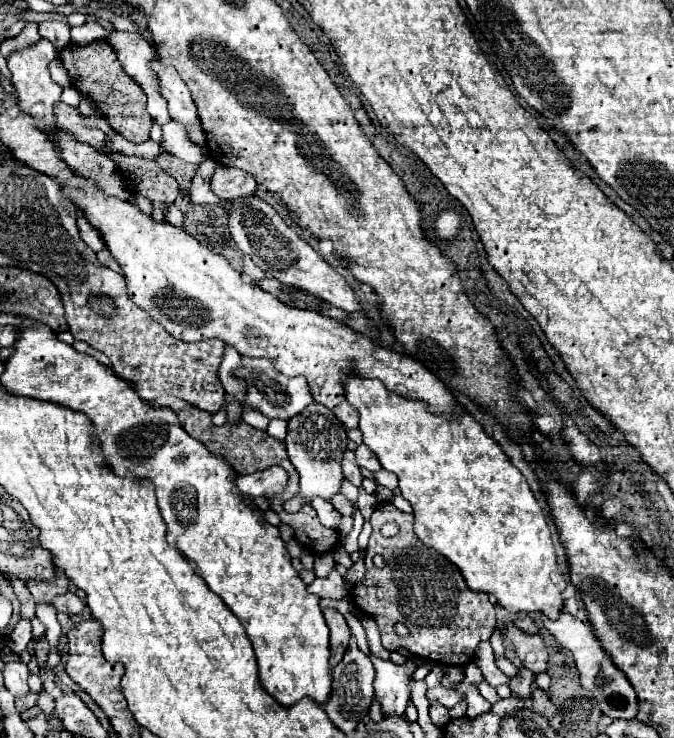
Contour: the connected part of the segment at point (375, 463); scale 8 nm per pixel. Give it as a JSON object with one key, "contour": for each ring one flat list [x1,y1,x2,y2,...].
{"contour":[[359,444,359,446,357,446,357,450,355,450,355,460,357,460,357,464,359,464,361,468,367,468,367,470,371,470,371,472,381,470,379,460,375,458,375,454,373,454,365,444]]}

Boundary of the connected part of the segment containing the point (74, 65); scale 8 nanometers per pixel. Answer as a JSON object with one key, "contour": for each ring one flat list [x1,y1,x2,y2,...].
{"contour":[[99,40,99,42,91,42,87,46,71,44,63,50,59,50,59,62,67,70,73,88,97,104,97,110,105,118,109,118,109,126,115,132,119,132,121,136,125,136,127,140,136,144,150,139,151,118,149,118,149,112,145,110,147,96,141,90,141,86,135,84,123,72,119,60,115,56,115,50,109,46,109,42]]}

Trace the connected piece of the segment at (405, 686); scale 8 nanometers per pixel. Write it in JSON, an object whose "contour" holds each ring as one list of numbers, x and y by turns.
{"contour":[[377,658,375,666,375,696,383,706,383,716,403,714,409,704,409,680,415,672,415,662,405,660,405,664,393,664]]}

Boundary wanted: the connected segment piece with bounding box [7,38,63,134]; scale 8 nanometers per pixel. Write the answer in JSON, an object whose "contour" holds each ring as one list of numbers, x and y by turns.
{"contour":[[39,40,33,46,25,48,25,50,17,50,13,54,9,54,7,58,7,66,13,74,13,88,15,88,15,96,19,100,19,106,23,110,29,112,31,118,35,118,39,122,41,128,45,128,51,134,51,126,55,124,55,116,53,116,53,104,59,100,63,88,51,80,49,74,49,64,57,58,57,52,53,48,53,44,49,40]]}

